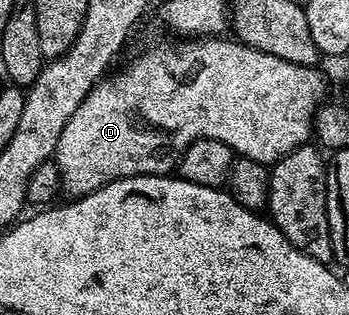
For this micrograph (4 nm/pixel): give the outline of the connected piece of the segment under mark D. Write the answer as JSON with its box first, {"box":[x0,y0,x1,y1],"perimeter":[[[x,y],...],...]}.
{"box":[53,36,327,196],"perimeter":[[[226,36],[195,38],[193,40],[178,40],[175,42],[178,42],[175,46],[154,46],[151,50],[146,50],[143,54],[136,55],[123,70],[115,69],[109,76],[97,82],[92,88],[92,92],[88,92],[88,96],[84,96],[80,108],[76,108],[76,112],[72,112],[68,124],[64,124],[64,132],[60,132],[60,140],[56,144],[53,156],[53,161],[57,162],[58,171],[62,177],[62,190],[65,193],[70,193],[67,195],[81,196],[90,194],[94,190],[108,185],[110,182],[115,182],[121,178],[131,178],[137,174],[169,175],[177,167],[178,159],[181,158],[183,152],[193,142],[201,138],[220,140],[225,146],[230,147],[235,155],[248,160],[256,160],[263,164],[279,162],[288,152],[305,146],[311,141],[314,112],[327,97],[326,78],[321,74],[321,69],[318,66],[288,64],[288,60],[280,60],[280,56],[268,56],[268,52],[260,52],[256,48],[246,46],[243,42],[231,40]]]}

